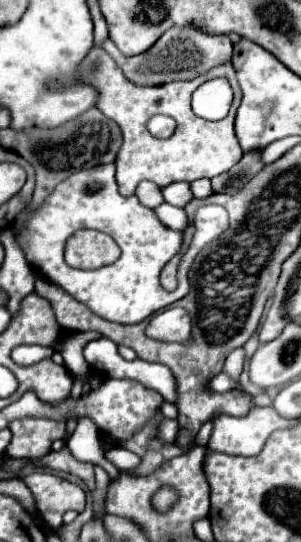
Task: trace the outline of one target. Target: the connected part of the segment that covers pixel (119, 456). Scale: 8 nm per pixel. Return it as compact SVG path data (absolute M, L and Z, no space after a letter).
M121 446L105 452L105 457L112 462L119 471L132 471L139 465L141 459L136 454L126 450Z

